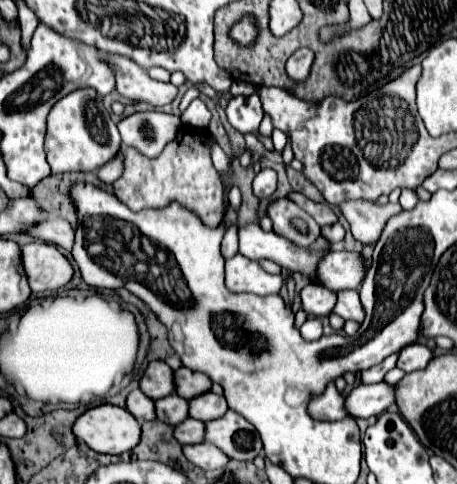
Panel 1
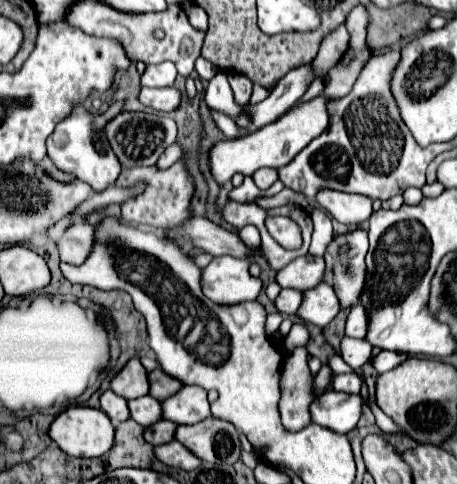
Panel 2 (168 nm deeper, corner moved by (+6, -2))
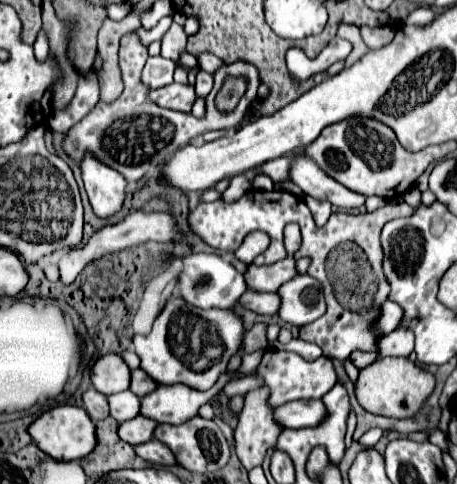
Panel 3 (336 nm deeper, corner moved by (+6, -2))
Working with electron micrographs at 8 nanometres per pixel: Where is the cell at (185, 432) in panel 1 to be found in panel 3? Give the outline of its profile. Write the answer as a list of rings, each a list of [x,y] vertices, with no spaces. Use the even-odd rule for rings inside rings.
[[[138,416],[138,420],[128,420],[122,422],[118,428],[118,436],[122,440],[126,440],[128,444],[144,444],[150,438],[154,438],[154,428],[158,424],[154,424],[154,420],[146,420],[146,416]]]

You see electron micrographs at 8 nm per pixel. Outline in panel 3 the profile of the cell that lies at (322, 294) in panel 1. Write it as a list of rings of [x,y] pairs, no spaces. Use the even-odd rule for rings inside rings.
[[[246,290],[244,296],[240,298],[240,302],[258,312],[258,314],[278,314],[278,304],[282,302],[278,294],[272,294],[272,292],[254,292],[254,290]]]

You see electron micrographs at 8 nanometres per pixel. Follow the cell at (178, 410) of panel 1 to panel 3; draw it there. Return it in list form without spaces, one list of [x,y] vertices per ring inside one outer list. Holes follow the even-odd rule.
[[[130,390],[120,392],[120,394],[112,394],[108,398],[108,402],[110,402],[110,414],[118,422],[132,420],[140,414],[140,398],[134,396],[134,392],[130,392]]]

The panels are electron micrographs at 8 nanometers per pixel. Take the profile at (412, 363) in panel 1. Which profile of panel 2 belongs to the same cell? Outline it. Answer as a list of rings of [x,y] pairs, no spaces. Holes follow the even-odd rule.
[[[382,350],[376,356],[372,356],[372,366],[374,366],[374,370],[378,374],[382,374],[382,372],[388,372],[390,368],[396,368],[404,358],[408,358],[408,356],[406,354],[398,354],[398,352]]]

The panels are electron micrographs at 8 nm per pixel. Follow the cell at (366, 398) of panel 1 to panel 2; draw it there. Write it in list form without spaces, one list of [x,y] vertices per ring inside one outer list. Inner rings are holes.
[[[328,390],[322,396],[316,396],[316,400],[312,400],[310,420],[332,432],[348,434],[356,428],[362,404],[364,402],[358,394],[346,396],[342,392]]]

